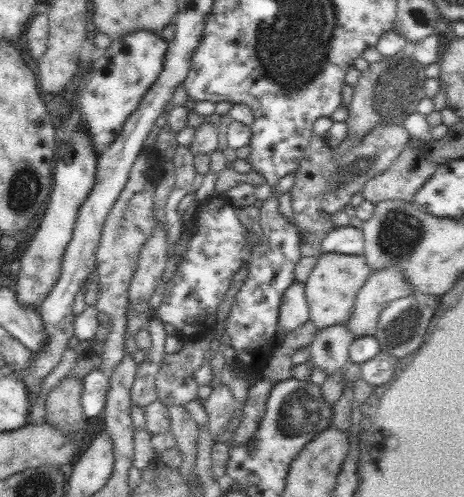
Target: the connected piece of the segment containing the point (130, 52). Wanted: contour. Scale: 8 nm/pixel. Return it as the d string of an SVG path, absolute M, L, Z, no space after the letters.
M136 31L102 51L102 56L94 62L92 72L78 88L76 99L70 103L70 113L76 113L77 125L90 135L92 147L100 154L100 149L110 145L120 135L131 113L134 113L142 97L152 87L163 69L168 42L161 35L150 31Z

